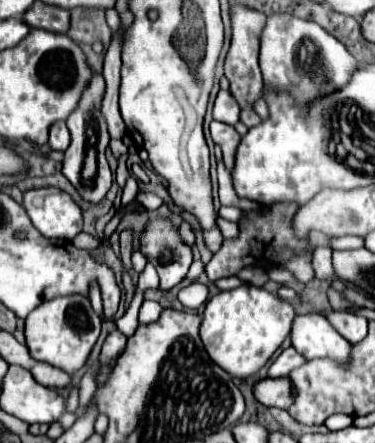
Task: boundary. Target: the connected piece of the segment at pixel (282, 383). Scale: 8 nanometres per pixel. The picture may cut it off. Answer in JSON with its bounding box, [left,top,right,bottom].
[254,378,294,410]

